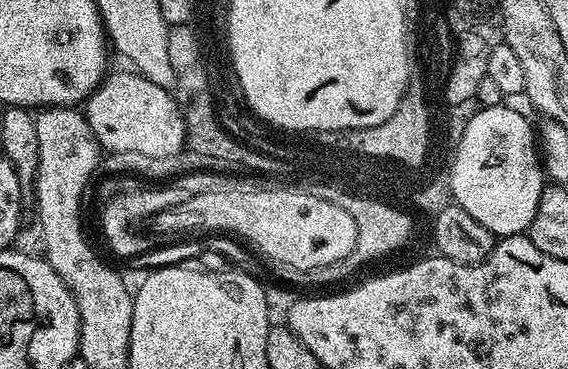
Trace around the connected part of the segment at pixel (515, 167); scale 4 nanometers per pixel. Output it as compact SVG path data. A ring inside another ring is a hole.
M502 104L487 109L479 108L464 128L464 135L456 147L454 165L451 167L451 191L456 204L499 238L516 237L529 230L536 215L536 207L540 207L543 188L544 166L540 160L536 129L531 119L516 115Z

